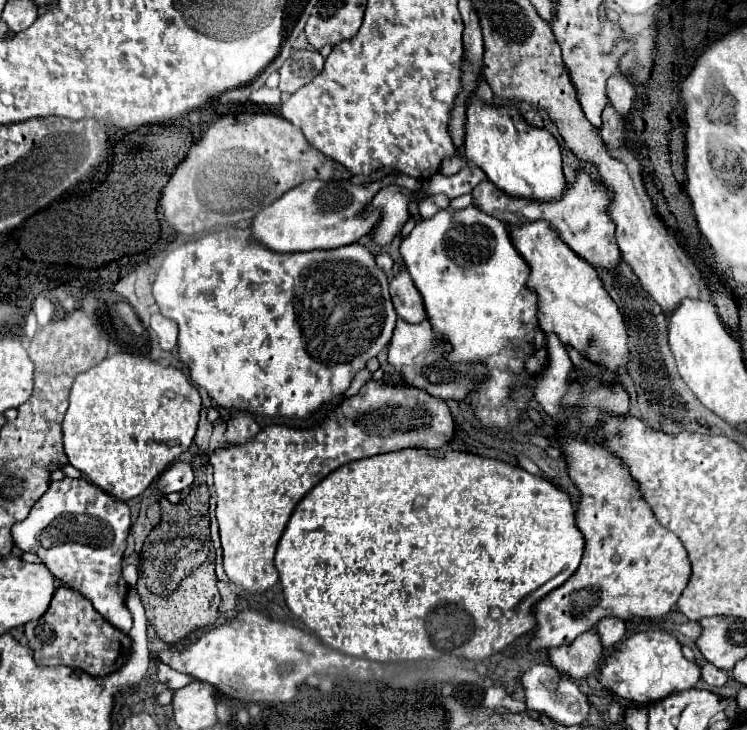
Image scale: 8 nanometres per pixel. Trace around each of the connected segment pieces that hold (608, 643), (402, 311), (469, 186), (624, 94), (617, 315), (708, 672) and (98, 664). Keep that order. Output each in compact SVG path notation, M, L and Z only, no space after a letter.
M607 616L607 618L601 618L601 622L597 622L597 632L601 636L601 642L605 648L613 648L617 646L623 636L625 636L625 624L621 618L613 618L613 616Z
M403 268L389 284L391 290L391 300L395 306L395 312L399 314L399 318L407 320L407 322L423 322L427 318L425 306L423 306L423 296L419 294L419 290L415 288L409 272Z
M465 166L453 176L443 176L435 174L427 182L423 182L423 192L425 194L447 194L449 198L457 198L463 194L469 194L477 184L487 180L483 170L477 166Z
M611 76L607 80L607 98L621 116L629 114L633 106L633 96L635 96L635 88L625 76Z
M545 220L509 224L509 236L531 270L527 288L537 294L537 320L543 332L555 334L563 344L573 346L607 370L623 374L627 370L625 322L617 304L603 288L597 270L577 258Z
M703 662L703 666L701 666L701 678L707 684L717 686L717 688L721 688L721 686L727 684L727 672L723 672L719 668L713 668L709 662Z
M61 586L49 610L29 624L25 624L25 636L29 648L35 652L35 660L41 666L69 666L87 672L89 676L107 676L117 672L131 652L131 638L121 630L113 628L103 616L83 598L77 590Z

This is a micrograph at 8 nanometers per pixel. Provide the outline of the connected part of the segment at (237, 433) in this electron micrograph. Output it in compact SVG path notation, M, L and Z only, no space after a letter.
M237 412L227 422L227 440L229 442L245 442L253 440L259 432L259 424L255 422L251 412Z

